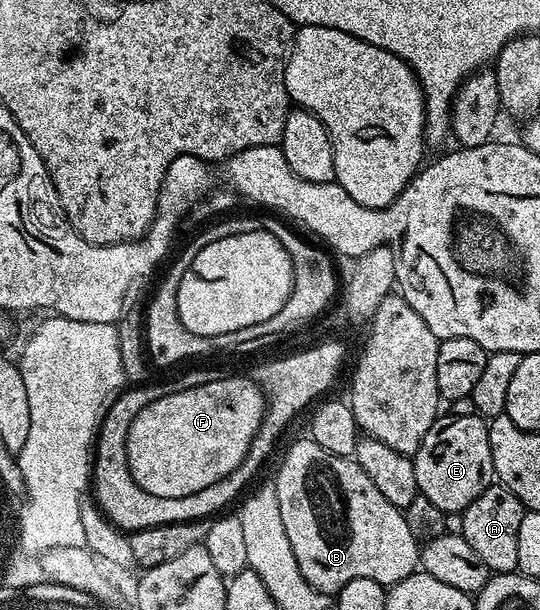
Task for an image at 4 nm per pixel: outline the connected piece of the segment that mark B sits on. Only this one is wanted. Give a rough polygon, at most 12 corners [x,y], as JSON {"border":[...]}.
{"border":[[310,438],[274,483],[312,588],[417,571],[403,511]]}

